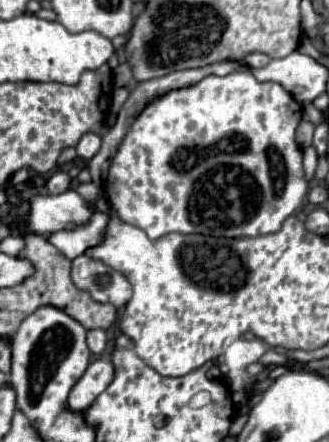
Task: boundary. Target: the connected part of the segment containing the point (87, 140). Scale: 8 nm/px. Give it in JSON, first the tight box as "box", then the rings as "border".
{"box":[76,133,102,161],"border":[[[86,133],[86,135],[82,135],[82,139],[80,139],[78,145],[76,145],[78,157],[82,157],[84,161],[92,159],[92,157],[98,153],[100,143],[102,143],[102,137],[96,135],[96,133]]]}

